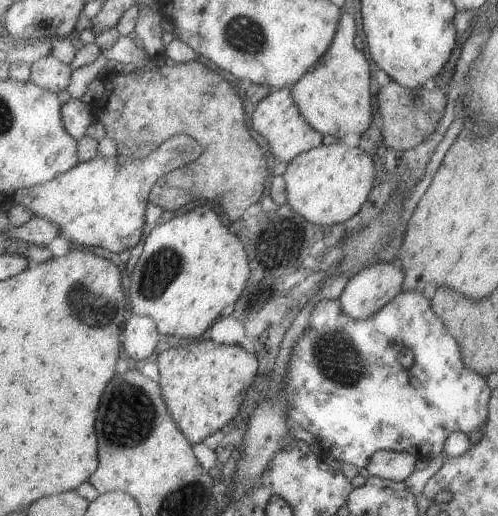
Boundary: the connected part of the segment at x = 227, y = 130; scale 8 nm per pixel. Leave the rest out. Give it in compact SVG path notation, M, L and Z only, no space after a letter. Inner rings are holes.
M166 54L155 56L145 68L108 78L103 95L91 105L124 157L148 156L162 142L182 132L204 146L202 162L178 168L155 184L151 192L155 205L178 210L194 200L213 200L223 207L229 220L240 220L252 204L262 200L270 174L264 154L267 146L264 143L262 150L250 134L244 102L234 86L206 64L197 59L179 63Z

